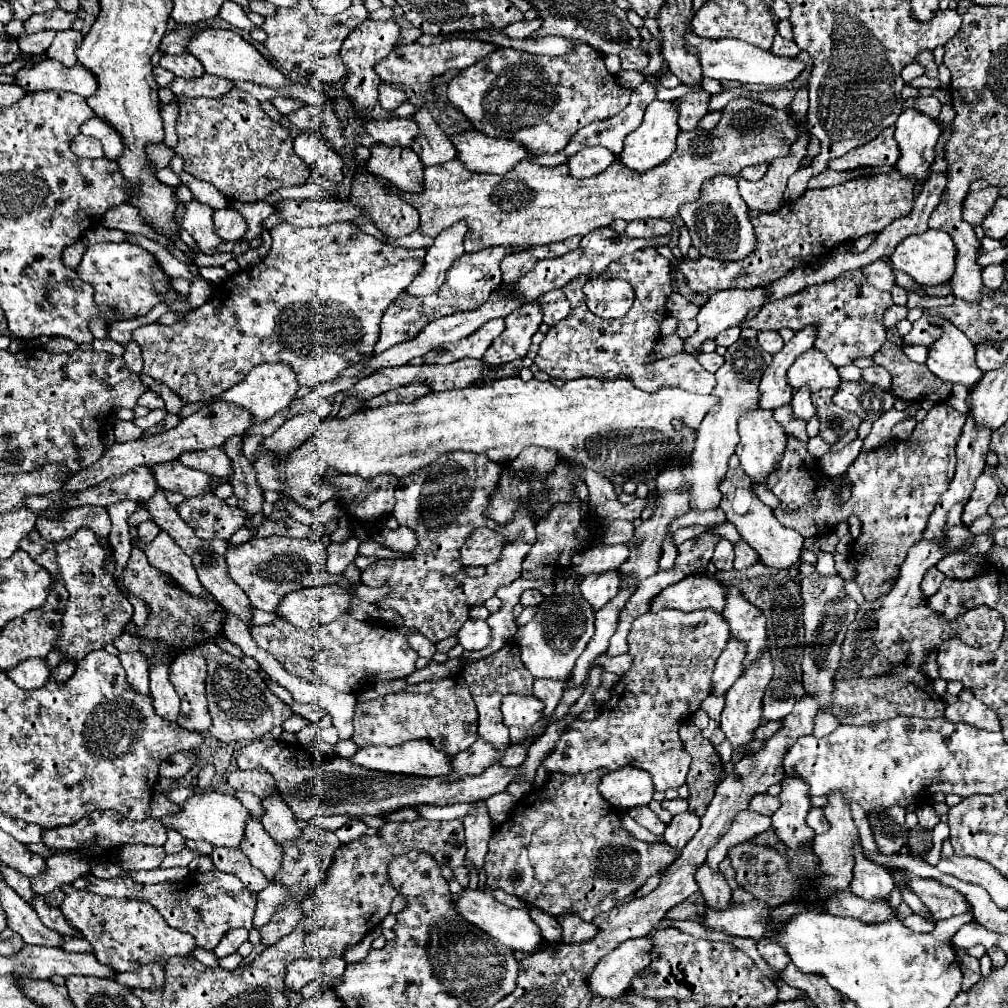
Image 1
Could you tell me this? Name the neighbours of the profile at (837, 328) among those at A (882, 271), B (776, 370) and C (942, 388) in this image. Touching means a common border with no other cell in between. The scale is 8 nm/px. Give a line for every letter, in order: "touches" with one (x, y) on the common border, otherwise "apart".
A: touches (872, 283)
B: touches (813, 329)
C: touches (878, 349)

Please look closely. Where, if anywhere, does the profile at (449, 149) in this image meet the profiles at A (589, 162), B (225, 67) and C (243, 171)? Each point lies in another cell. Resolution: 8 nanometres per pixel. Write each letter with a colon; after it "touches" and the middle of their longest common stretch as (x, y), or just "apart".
A: apart
B: apart
C: apart

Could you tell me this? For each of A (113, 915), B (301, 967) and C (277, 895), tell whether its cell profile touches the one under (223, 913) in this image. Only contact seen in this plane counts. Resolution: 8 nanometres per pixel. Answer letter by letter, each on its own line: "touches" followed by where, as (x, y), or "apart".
A: touches (150, 906)
B: apart
C: touches (255, 910)

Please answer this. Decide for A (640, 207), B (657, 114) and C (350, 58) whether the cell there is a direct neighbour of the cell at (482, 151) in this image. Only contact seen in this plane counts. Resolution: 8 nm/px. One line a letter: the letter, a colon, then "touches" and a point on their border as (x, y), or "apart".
A: touches (489, 172)
B: apart
C: apart

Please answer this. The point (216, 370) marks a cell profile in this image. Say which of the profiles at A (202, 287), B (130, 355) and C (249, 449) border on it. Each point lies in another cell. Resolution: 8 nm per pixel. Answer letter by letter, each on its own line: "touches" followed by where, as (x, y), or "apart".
A: touches (204, 301)
B: touches (141, 353)
C: apart

